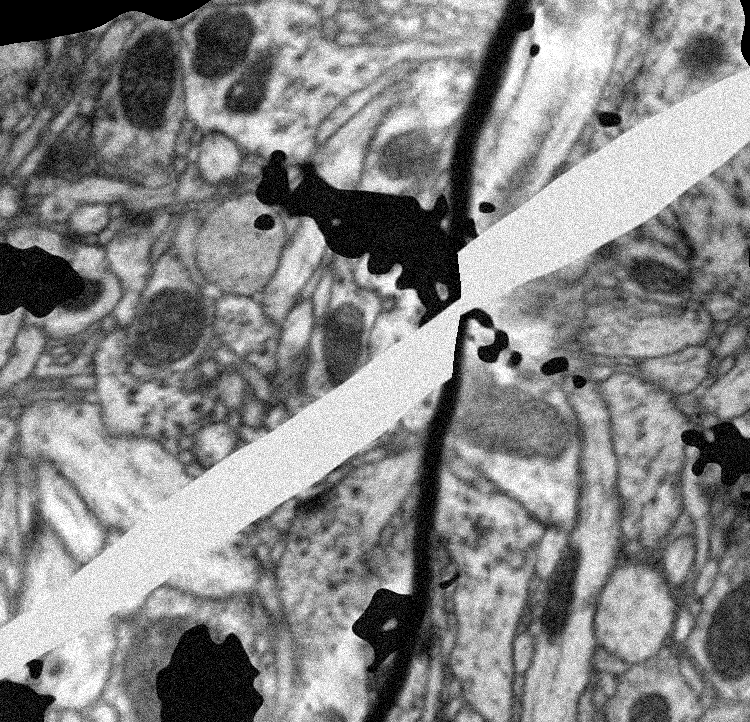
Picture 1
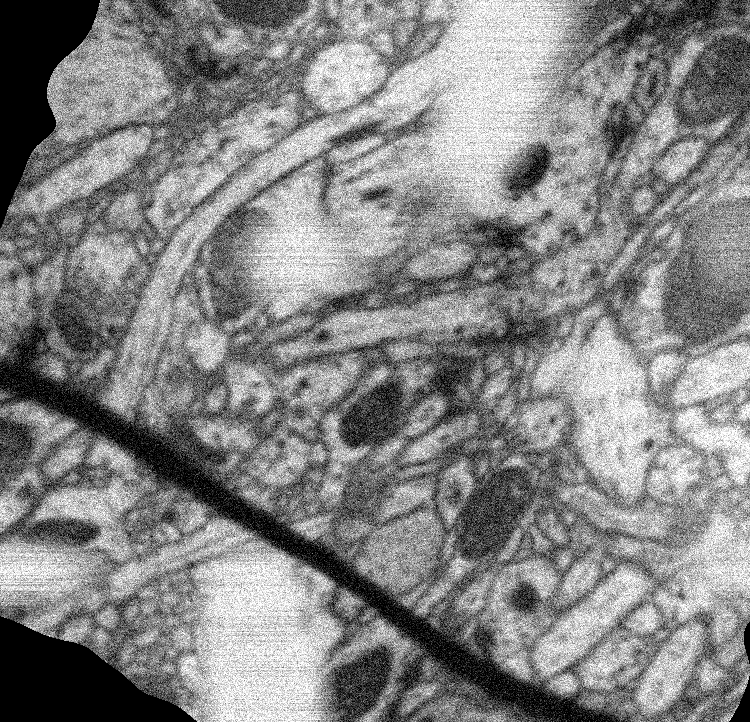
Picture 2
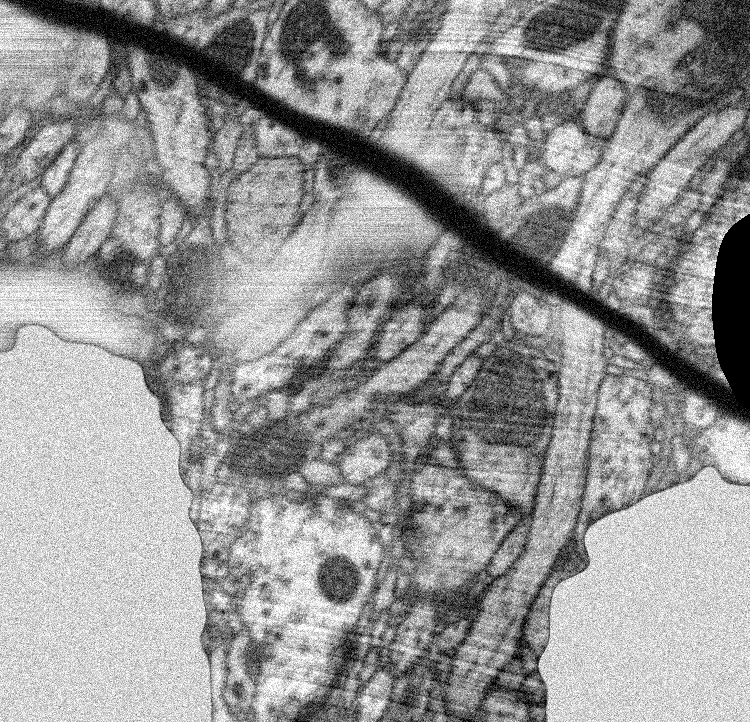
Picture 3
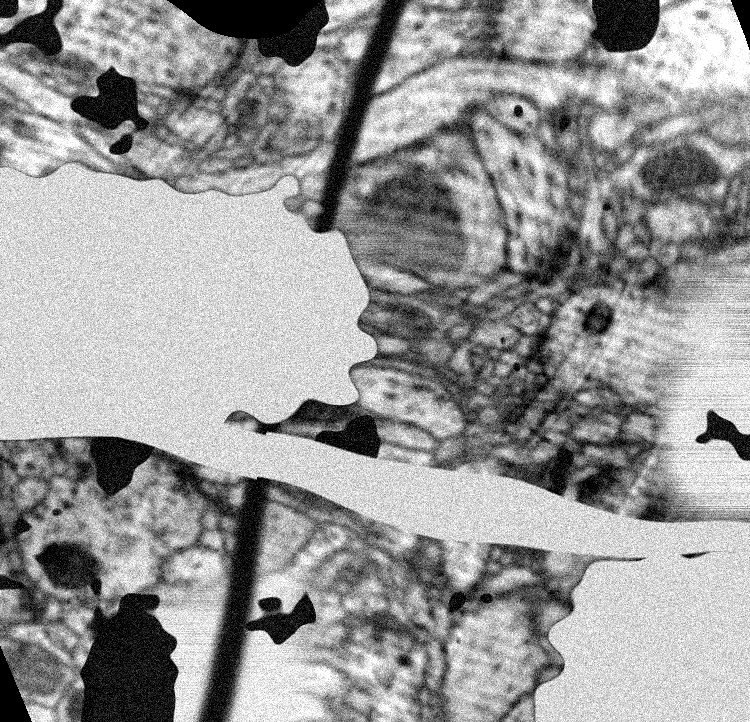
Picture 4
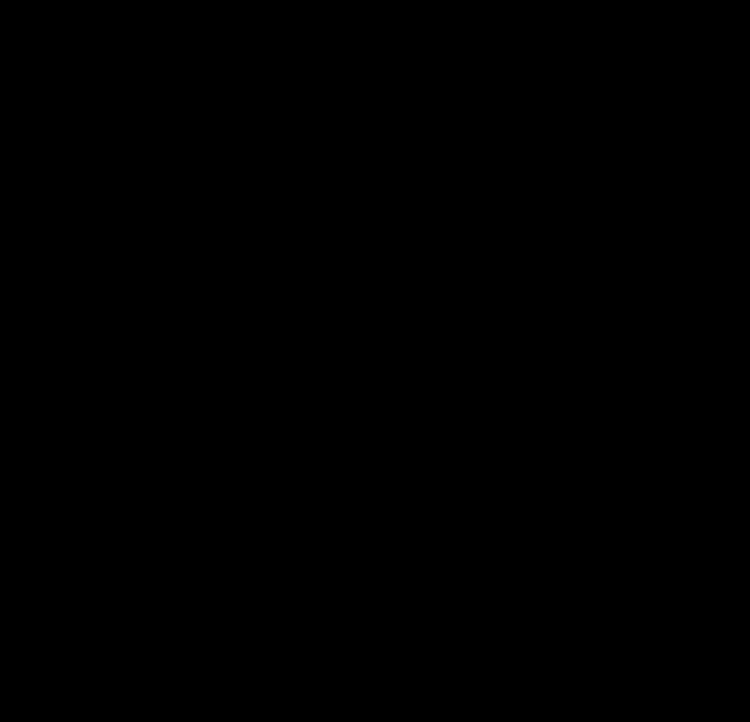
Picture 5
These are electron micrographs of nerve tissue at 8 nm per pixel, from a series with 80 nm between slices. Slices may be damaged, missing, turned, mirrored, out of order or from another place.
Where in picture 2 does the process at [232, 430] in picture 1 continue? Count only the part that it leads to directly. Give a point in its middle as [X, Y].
[548, 372]

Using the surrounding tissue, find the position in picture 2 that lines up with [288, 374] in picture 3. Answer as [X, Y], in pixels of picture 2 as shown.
[459, 382]

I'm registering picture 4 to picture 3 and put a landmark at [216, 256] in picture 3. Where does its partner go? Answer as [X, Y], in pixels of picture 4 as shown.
[314, 559]

